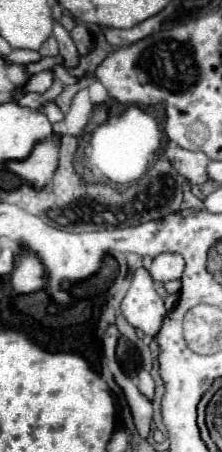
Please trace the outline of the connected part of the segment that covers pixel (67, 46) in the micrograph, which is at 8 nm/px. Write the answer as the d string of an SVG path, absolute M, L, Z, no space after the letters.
M55 23L55 27L53 27L53 37L55 37L57 43L59 43L59 53L61 53L61 57L65 59L65 67L67 67L67 69L77 67L81 55L79 55L79 51L77 51L75 43L71 41L69 33L61 27L61 23Z

